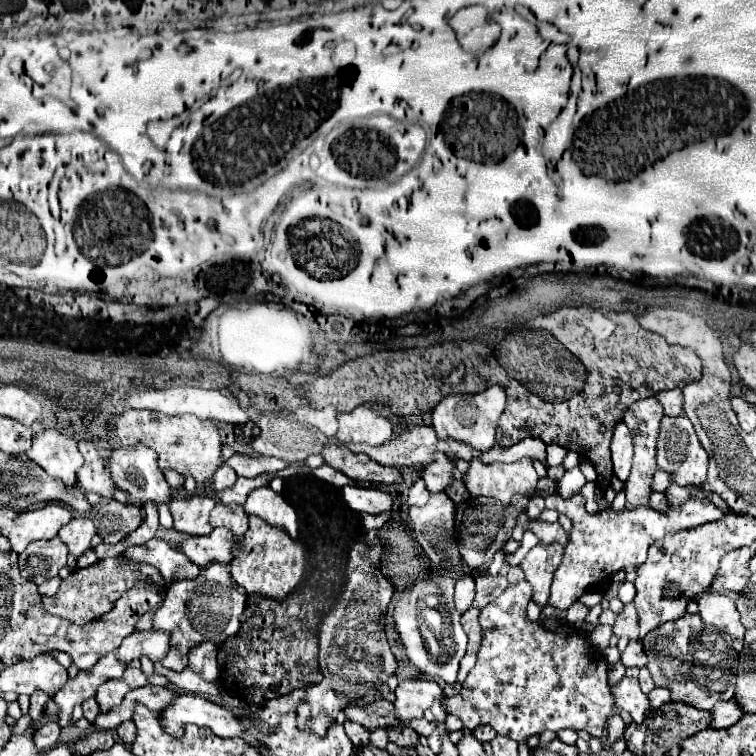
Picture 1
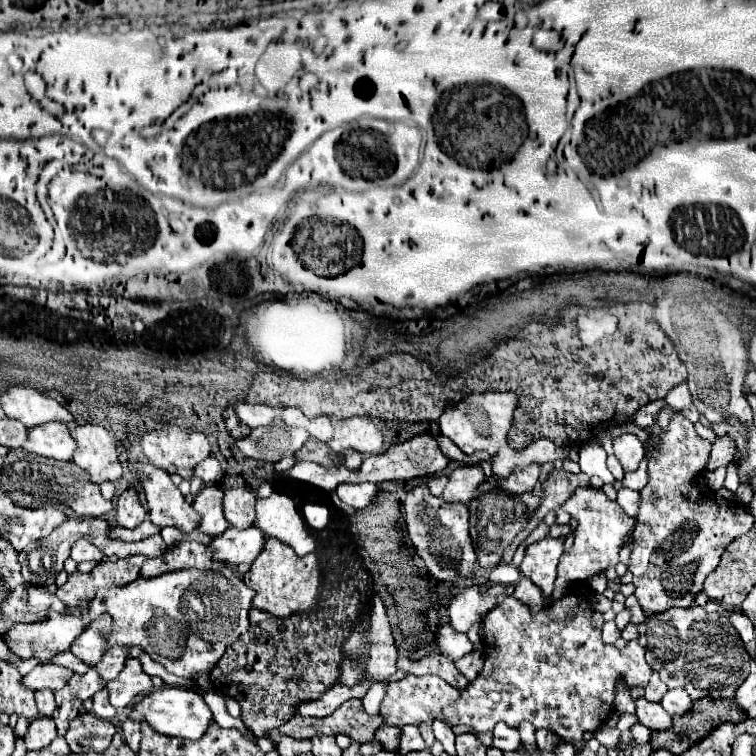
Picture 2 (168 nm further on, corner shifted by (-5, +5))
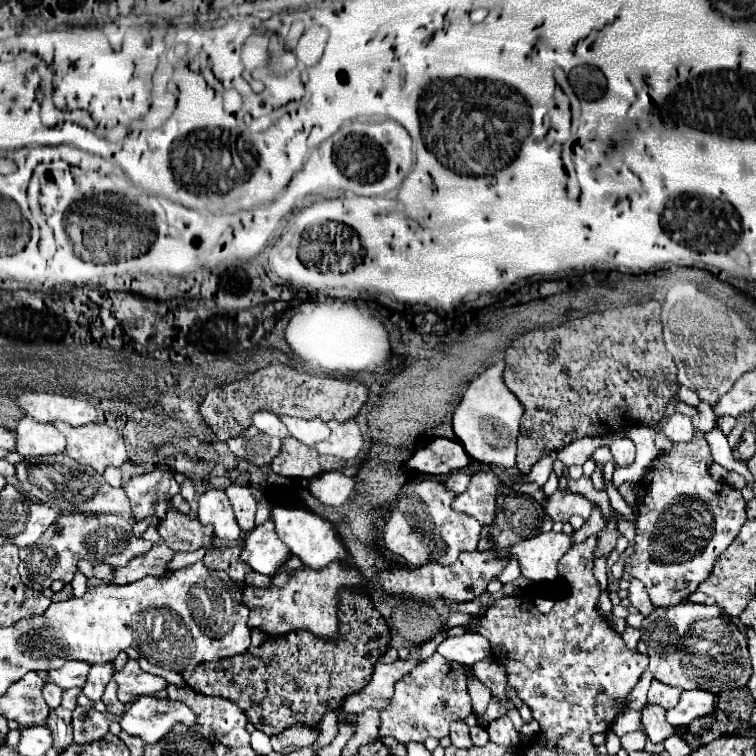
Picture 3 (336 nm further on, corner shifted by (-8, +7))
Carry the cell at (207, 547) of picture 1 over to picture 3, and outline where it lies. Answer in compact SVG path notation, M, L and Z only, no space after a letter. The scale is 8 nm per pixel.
M272 520L250 530L242 542L242 558L246 560L246 564L250 564L252 570L266 576L274 576L280 570L280 566L292 556L292 552L288 552L288 546L280 542L280 538L276 536Z

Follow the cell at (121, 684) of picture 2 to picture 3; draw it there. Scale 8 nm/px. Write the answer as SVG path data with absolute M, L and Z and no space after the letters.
M128 660L126 666L114 674L114 680L118 682L118 700L122 704L132 704L132 700L140 696L154 696L168 684L162 676L144 672L136 660Z

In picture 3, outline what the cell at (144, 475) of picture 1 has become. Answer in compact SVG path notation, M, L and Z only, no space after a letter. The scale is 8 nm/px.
M168 508L166 518L158 524L158 534L166 540L168 548L172 552L194 552L198 548L214 548L214 532L210 526L202 526L198 520L190 520L186 514L176 512L174 508Z

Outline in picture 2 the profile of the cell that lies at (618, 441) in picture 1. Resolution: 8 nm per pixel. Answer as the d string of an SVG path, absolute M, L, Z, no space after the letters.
M621 434L619 438L615 438L613 448L615 448L615 456L621 462L625 472L637 470L639 462L645 456L643 454L643 442L635 434Z

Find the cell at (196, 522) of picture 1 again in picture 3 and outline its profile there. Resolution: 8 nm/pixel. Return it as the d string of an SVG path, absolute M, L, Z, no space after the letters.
M222 488L206 490L198 500L198 520L206 526L214 526L214 536L224 542L236 542L242 538L242 530L234 518L232 504Z

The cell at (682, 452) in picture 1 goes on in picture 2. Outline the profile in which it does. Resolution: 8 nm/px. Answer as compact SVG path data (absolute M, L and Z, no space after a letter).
M729 436L717 438L713 442L713 446L711 446L711 454L709 454L709 462L705 464L705 470L711 472L711 470L715 470L719 466L729 466L733 462L733 458L735 458L733 456L735 450L737 450L737 446Z

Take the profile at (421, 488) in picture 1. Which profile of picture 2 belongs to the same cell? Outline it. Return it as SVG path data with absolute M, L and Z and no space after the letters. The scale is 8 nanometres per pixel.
M441 474L441 476L431 476L431 478L427 478L427 484L429 484L429 492L431 494L435 494L435 496L441 496L441 492L443 492L443 488L445 488L445 484L447 484L447 476L445 474Z

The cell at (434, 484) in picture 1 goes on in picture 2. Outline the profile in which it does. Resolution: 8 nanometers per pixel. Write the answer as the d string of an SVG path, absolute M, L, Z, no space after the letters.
M459 466L449 476L449 482L443 490L443 500L467 504L477 496L477 488L483 480L485 474L481 466Z

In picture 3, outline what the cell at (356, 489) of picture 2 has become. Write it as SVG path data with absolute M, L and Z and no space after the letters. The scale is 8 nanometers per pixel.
M330 470L320 476L308 478L308 492L324 506L342 506L354 492L356 480L344 472Z

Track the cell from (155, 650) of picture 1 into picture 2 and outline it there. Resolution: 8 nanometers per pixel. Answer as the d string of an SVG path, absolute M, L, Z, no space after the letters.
M111 646L105 654L103 654L103 660L95 666L97 672L101 674L101 678L105 682L117 678L117 674L123 670L123 664L127 660L127 654L129 654L129 646Z

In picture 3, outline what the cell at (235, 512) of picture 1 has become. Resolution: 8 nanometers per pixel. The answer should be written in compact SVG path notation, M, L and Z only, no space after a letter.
M231 484L225 489L228 500L234 506L236 520L242 528L242 532L250 532L254 528L254 516L257 513L257 502L250 494L248 488L241 485Z

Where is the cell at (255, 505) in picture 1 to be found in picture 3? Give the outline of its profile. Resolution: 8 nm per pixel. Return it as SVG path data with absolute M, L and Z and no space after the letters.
M276 506L272 510L272 520L276 524L276 534L278 538L292 550L294 556L298 556L306 566L314 568L314 570L322 570L332 562L346 562L348 560L348 552L340 542L338 530L332 522L324 520L322 516L302 510L302 508L282 508Z

